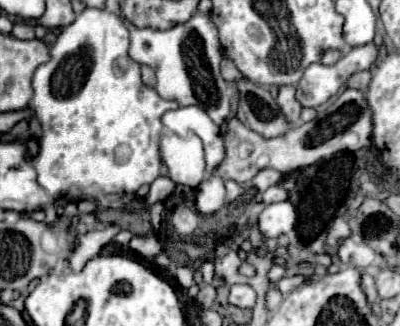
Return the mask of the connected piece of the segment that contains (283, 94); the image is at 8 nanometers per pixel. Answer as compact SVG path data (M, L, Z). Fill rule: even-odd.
M281 87L279 89L279 97L277 97L277 105L279 109L283 111L285 119L295 125L299 121L299 115L301 115L301 105L299 101L295 99L295 87Z

